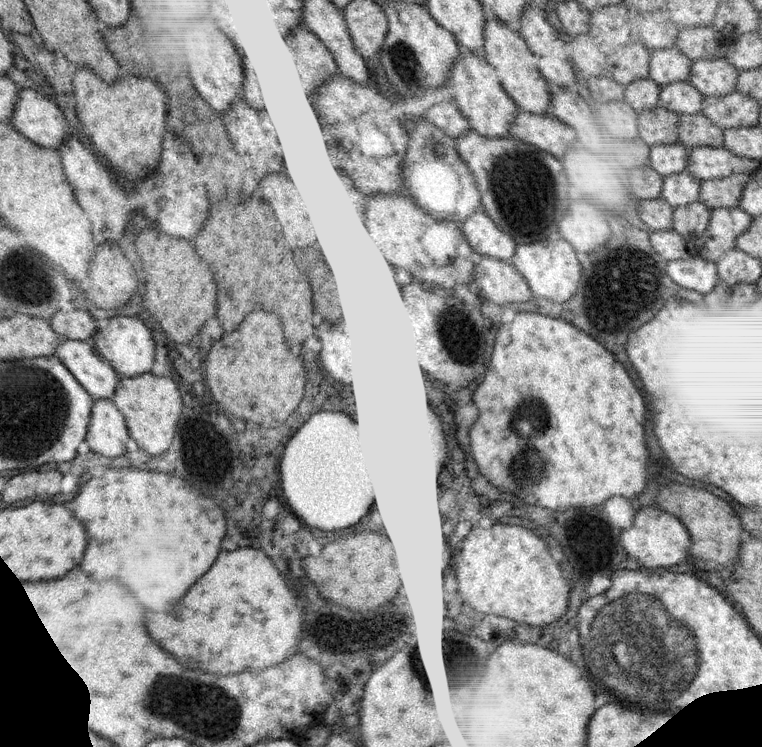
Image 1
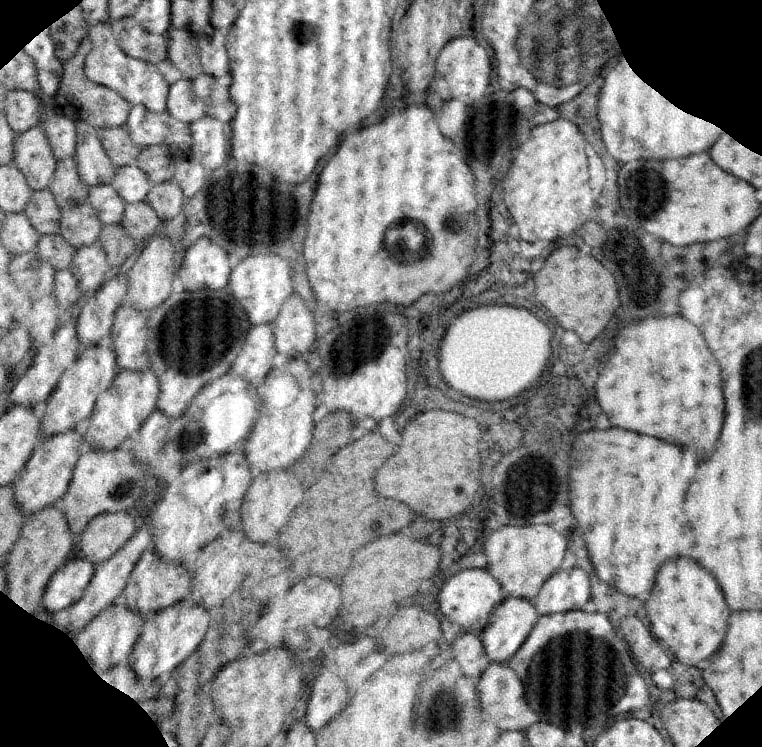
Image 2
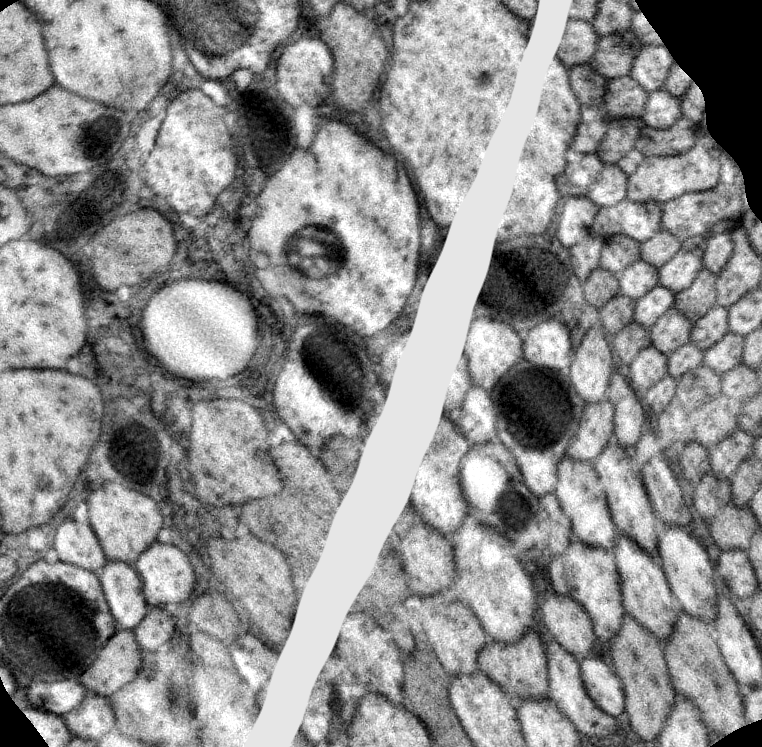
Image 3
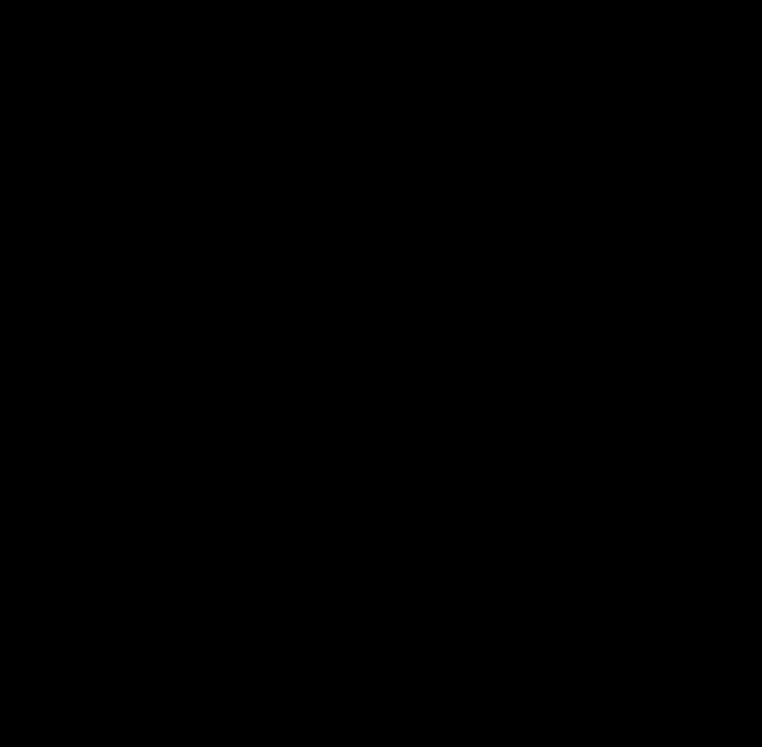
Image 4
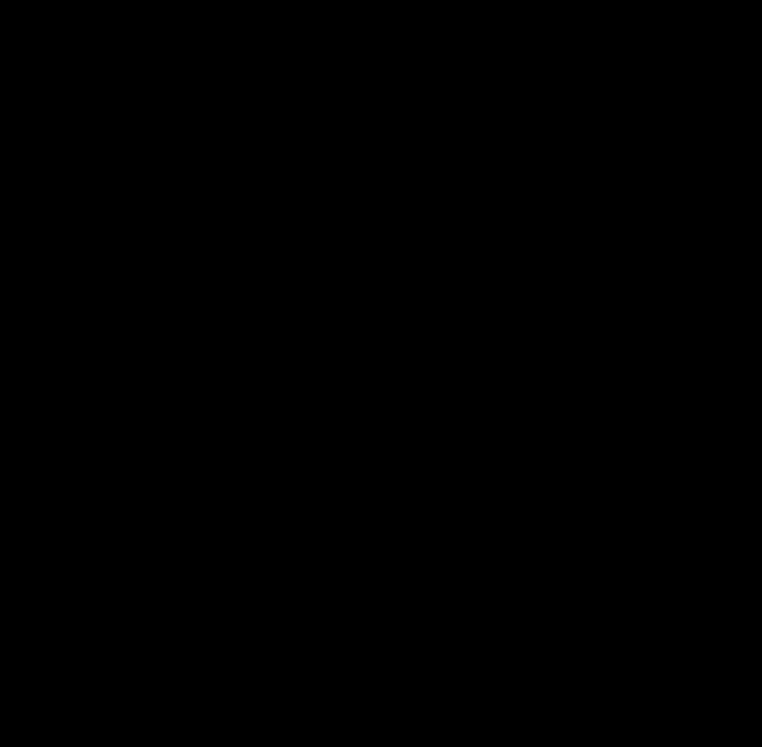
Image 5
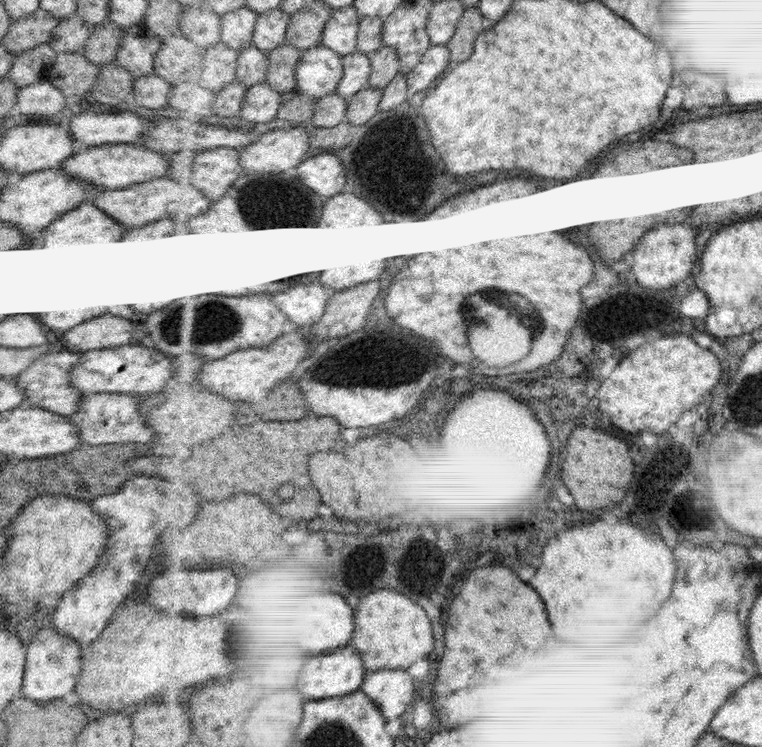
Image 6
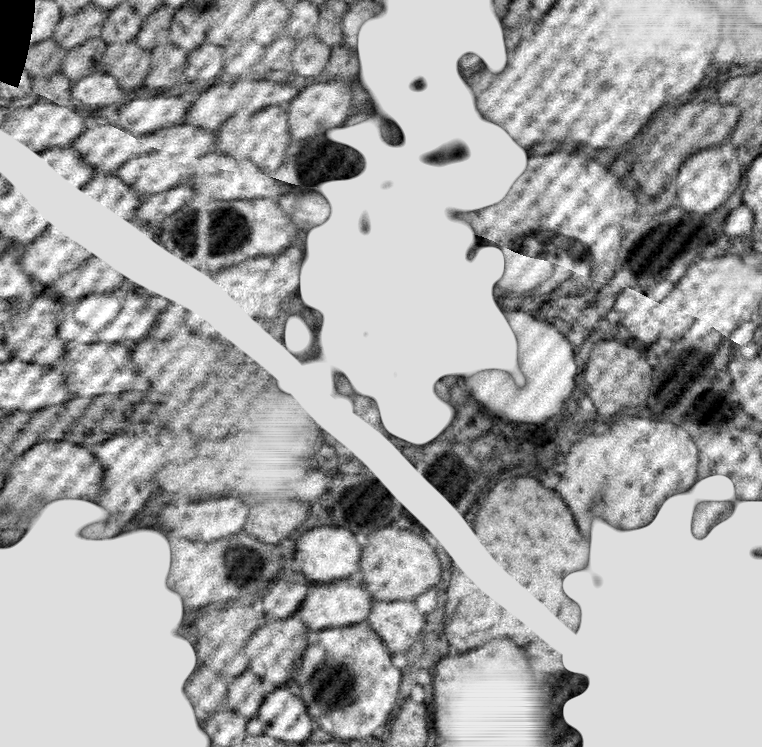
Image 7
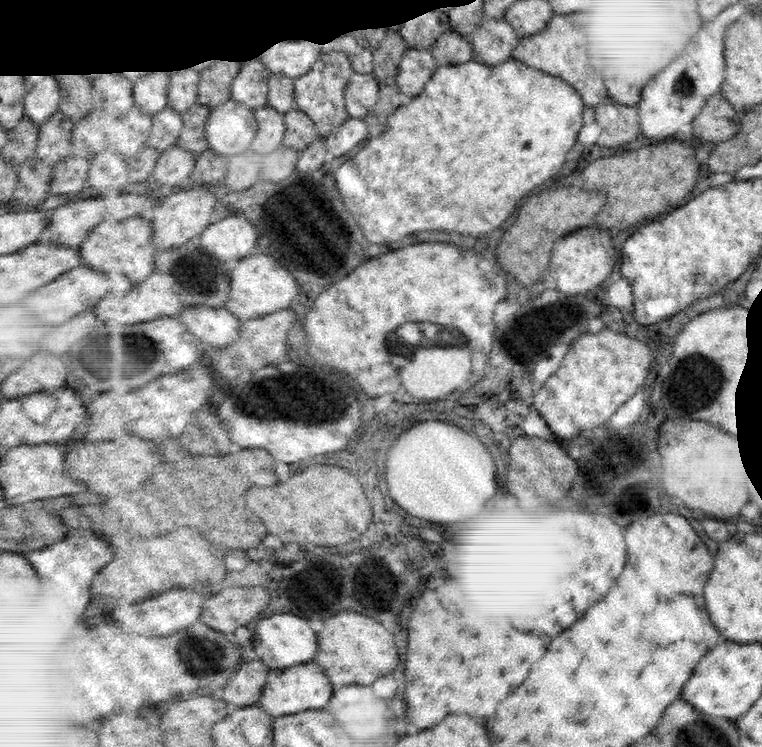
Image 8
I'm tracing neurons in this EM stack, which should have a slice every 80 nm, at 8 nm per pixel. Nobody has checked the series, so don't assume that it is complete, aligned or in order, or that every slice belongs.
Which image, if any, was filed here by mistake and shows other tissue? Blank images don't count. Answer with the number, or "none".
none

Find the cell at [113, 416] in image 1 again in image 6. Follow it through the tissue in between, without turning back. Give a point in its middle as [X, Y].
[392, 692]

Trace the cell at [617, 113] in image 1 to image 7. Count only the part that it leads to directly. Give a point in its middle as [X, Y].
[310, 58]

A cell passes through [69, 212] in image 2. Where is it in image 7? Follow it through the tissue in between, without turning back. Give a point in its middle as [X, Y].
[328, 31]

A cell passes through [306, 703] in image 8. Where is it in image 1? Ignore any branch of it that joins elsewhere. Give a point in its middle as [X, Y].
[88, 368]

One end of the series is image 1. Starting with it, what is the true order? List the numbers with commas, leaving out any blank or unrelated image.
1, 2, 3, 6, 7, 8

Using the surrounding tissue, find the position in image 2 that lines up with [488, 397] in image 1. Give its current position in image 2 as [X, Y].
[407, 287]

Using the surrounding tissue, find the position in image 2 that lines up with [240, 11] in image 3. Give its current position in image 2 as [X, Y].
[539, 32]

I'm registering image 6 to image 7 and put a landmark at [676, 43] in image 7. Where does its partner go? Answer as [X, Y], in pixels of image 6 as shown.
[622, 82]

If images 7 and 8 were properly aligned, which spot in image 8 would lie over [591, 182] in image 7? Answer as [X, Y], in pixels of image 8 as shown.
[469, 266]

